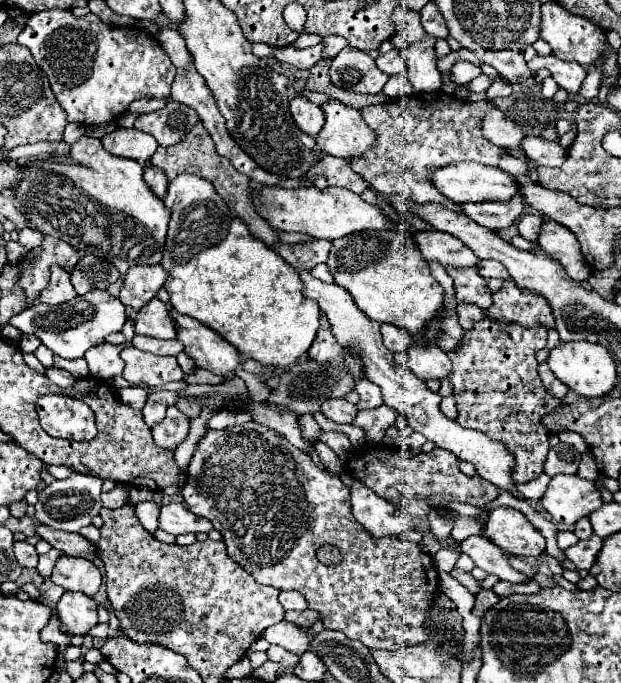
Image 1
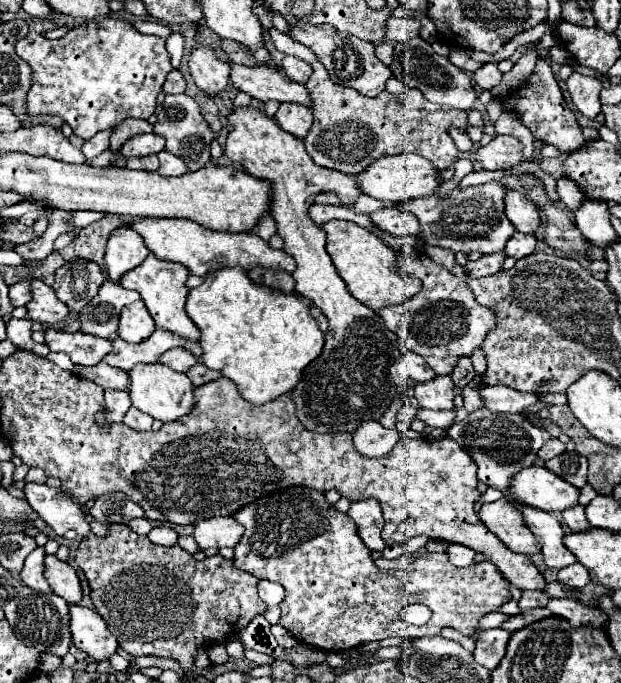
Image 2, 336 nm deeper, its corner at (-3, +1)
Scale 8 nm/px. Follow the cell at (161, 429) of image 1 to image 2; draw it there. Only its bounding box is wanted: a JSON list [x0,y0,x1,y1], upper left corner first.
[123,408,153,432]

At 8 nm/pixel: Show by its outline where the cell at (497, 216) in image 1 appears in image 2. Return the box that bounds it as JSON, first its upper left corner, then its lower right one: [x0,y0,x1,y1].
[401,182,515,252]

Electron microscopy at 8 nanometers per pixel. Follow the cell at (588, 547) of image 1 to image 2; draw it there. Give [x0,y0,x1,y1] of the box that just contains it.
[557,562,591,588]

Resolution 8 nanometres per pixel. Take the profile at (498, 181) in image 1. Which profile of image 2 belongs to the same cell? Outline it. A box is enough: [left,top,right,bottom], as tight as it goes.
[355,154,443,204]

